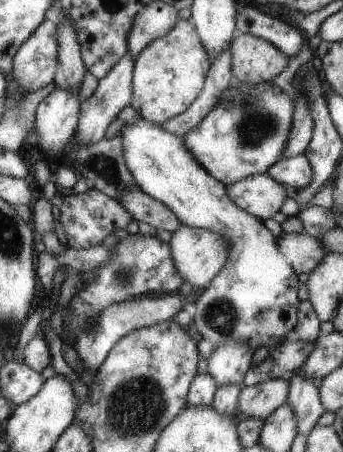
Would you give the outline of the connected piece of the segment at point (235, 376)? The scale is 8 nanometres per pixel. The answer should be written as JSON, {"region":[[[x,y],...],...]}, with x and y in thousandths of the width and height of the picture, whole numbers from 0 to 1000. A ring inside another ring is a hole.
{"region":[[[668,750],[618,777],[606,792],[603,821],[627,838],[633,856],[650,852],[697,852],[711,843],[711,830],[732,812],[741,772],[726,772],[720,759],[697,750]]]}

